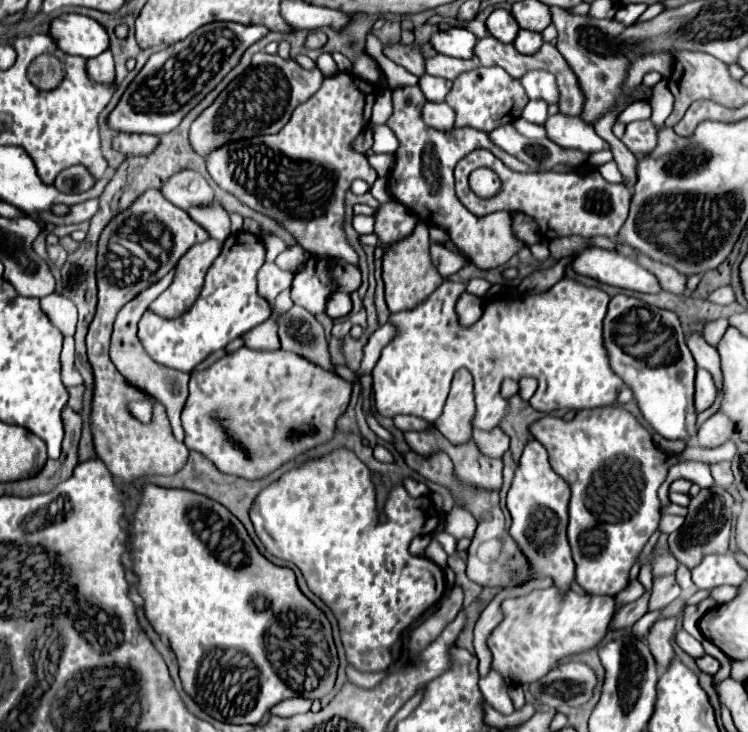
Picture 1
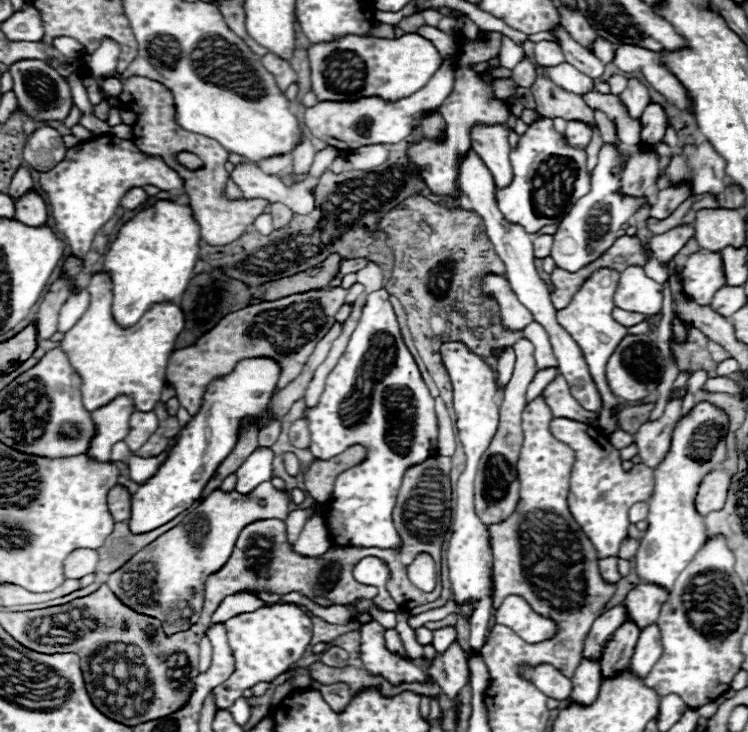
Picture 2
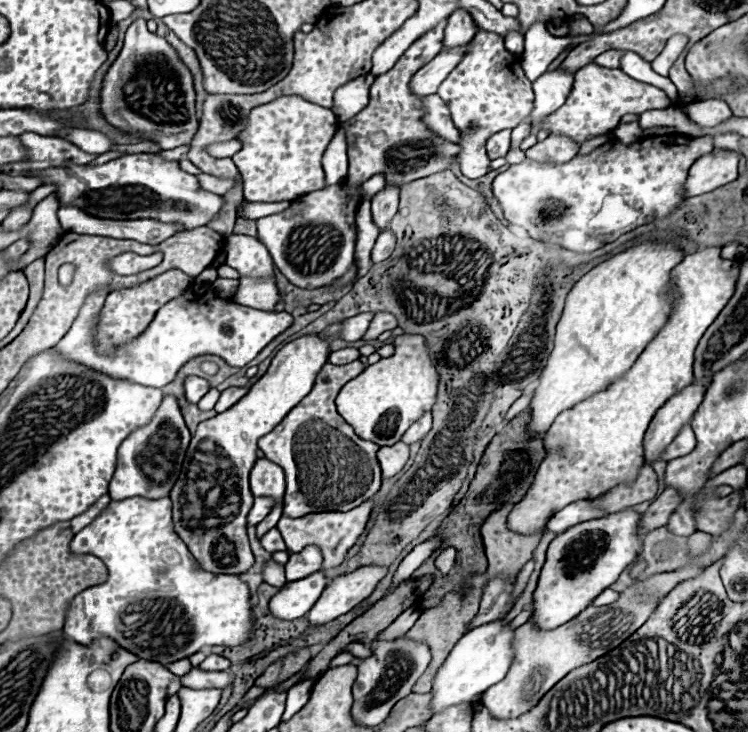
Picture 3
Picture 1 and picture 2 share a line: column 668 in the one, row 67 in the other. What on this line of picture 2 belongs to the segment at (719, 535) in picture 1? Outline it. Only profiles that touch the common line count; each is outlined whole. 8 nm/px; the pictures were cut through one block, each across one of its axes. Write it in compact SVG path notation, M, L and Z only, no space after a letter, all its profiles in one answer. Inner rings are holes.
M536 64L536 82L532 84L532 94L536 108L542 116L564 118L564 120L582 120L594 126L594 114L580 94L568 92L556 86L550 78L544 76L544 66Z

